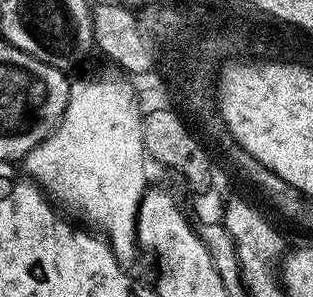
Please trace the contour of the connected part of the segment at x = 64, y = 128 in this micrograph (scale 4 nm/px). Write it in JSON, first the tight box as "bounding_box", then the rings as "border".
{"bounding_box":[29,77,149,264],"border":[[[126,77],[83,78],[80,82],[75,80],[71,82],[63,119],[52,130],[51,135],[37,144],[37,148],[33,148],[29,155],[29,177],[43,189],[48,198],[60,207],[71,206],[72,212],[80,214],[88,227],[105,236],[120,264],[127,264],[131,258],[131,245],[136,245],[135,221],[139,215],[143,191],[149,186],[147,166],[143,163],[143,117],[139,112],[134,88]]]}

